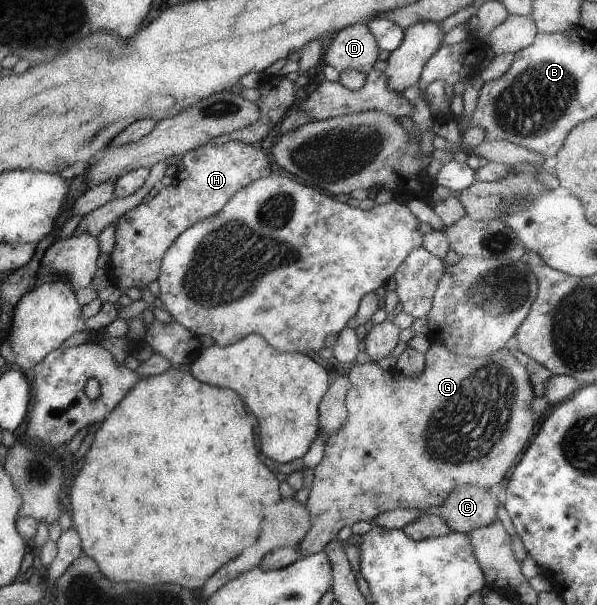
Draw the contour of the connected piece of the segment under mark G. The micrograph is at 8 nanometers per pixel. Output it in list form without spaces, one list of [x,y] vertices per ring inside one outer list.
[[[430,342],[424,356],[424,370],[416,376],[410,378],[402,376],[394,369],[383,370],[376,361],[368,360],[364,364],[354,362],[351,366],[344,368],[348,376],[348,390],[345,396],[345,408],[347,410],[344,424],[334,434],[330,434],[325,439],[324,450],[320,462],[313,468],[313,480],[309,488],[309,495],[305,502],[308,510],[308,520],[310,520],[310,530],[306,532],[304,538],[298,545],[298,552],[302,557],[310,556],[322,551],[325,544],[336,538],[336,534],[343,526],[351,526],[358,521],[370,521],[381,512],[392,509],[408,510],[429,510],[441,506],[446,500],[449,492],[455,487],[462,485],[478,486],[483,489],[496,489],[498,482],[504,478],[504,474],[510,470],[514,464],[514,458],[522,448],[526,446],[530,432],[534,428],[532,420],[532,410],[530,410],[530,400],[534,397],[532,381],[529,379],[528,369],[511,353],[506,347],[500,351],[493,352],[492,355],[482,356],[482,358],[470,358],[451,353],[441,342]]]

